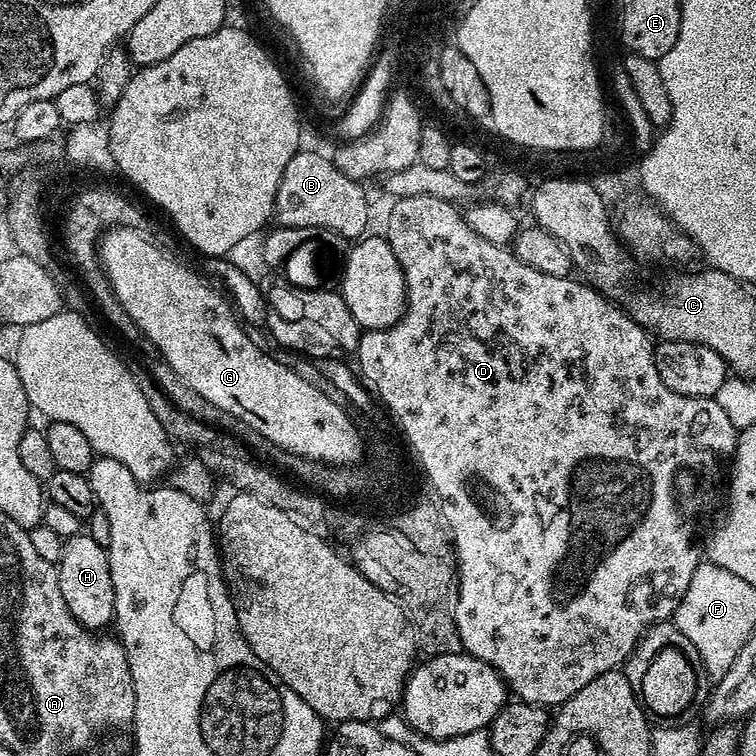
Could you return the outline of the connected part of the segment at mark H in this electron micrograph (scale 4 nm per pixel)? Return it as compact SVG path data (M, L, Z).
M87 534L69 536L62 546L62 558L58 565L58 586L70 614L82 627L89 630L104 630L113 623L116 607L114 606L114 582L110 578L108 550L94 542Z

